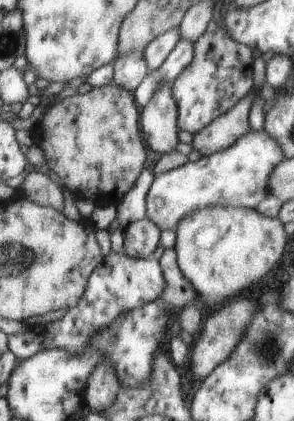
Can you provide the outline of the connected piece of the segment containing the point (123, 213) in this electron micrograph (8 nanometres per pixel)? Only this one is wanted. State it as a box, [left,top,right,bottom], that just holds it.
[116,168,154,228]

